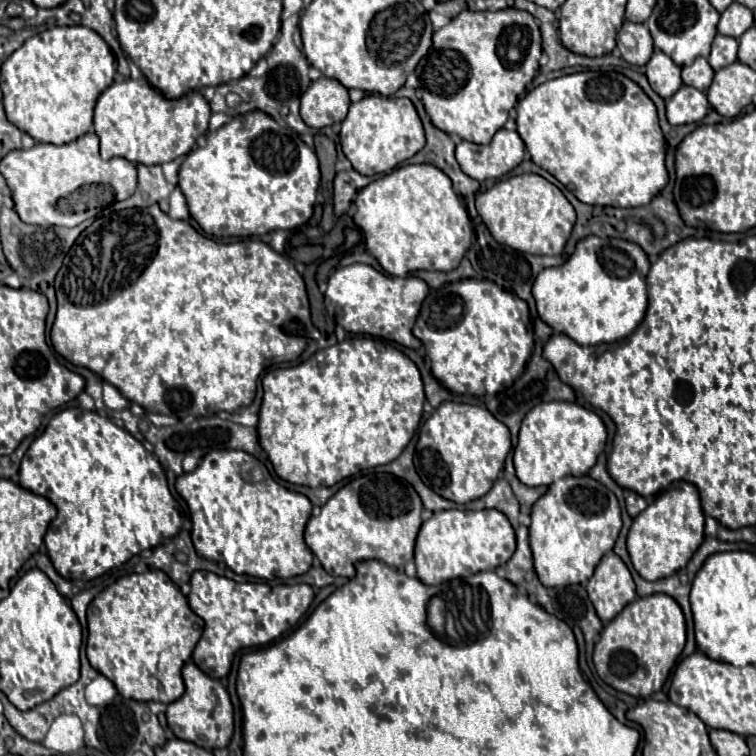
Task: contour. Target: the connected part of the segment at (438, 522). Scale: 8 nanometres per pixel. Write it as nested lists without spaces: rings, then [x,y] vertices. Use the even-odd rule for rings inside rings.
[[[497,509],[483,511],[439,511],[419,529],[415,543],[417,577],[425,585],[439,585],[455,577],[479,571],[495,571],[515,553],[515,531],[509,519]]]

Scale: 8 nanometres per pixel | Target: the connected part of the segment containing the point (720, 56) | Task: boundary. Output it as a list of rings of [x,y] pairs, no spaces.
[[[717,35],[713,39],[709,65],[717,71],[717,69],[721,69],[725,65],[731,65],[735,61],[737,61],[737,39],[725,37],[725,35]]]

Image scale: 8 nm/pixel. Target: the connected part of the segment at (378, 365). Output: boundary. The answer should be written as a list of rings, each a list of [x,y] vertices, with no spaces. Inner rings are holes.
[[[353,337],[319,349],[295,367],[269,371],[263,383],[265,395],[257,425],[259,443],[283,481],[305,487],[331,487],[363,469],[397,459],[421,421],[425,401],[417,365],[393,345],[373,337]]]

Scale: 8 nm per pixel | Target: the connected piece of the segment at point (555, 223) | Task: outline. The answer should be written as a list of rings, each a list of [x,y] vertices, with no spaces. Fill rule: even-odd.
[[[533,173],[497,181],[491,189],[477,195],[475,205],[493,239],[523,253],[559,255],[575,225],[575,209],[567,197],[553,183]]]

